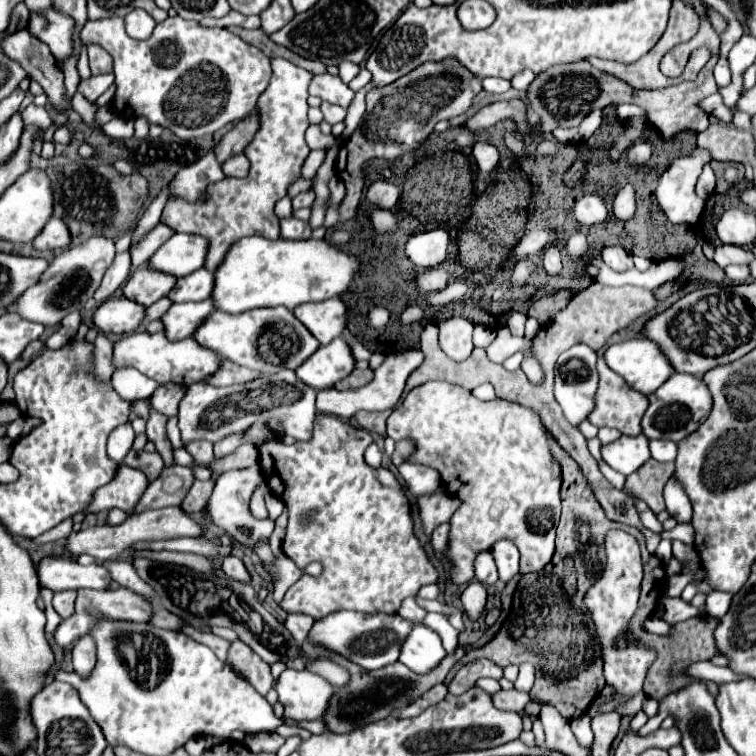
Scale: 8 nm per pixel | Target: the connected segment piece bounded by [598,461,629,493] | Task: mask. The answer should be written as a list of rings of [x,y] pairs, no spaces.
[[[598,461],[598,465],[601,473],[613,485],[613,487],[629,493],[625,490],[626,476],[611,469],[611,467],[609,467],[604,461]]]

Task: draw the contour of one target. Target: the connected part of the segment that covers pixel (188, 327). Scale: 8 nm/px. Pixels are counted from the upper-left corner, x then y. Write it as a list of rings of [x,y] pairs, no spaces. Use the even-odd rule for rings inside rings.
[[[205,299],[201,303],[171,305],[167,309],[167,313],[161,317],[163,331],[167,333],[167,339],[179,341],[179,339],[191,337],[193,331],[199,327],[199,323],[203,323],[211,311],[215,311],[211,299]]]

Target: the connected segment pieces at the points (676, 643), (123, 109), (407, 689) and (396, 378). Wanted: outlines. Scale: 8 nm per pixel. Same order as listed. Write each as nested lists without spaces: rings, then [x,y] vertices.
[[[653,589],[647,596],[640,597],[638,609],[629,623],[629,631],[625,637],[616,641],[617,647],[625,647],[629,641],[633,641],[637,645],[649,647],[656,652],[656,660],[649,668],[643,684],[644,693],[648,697],[653,697],[655,701],[665,699],[669,693],[675,693],[675,691],[688,686],[693,681],[693,678],[685,673],[688,666],[697,663],[697,661],[707,661],[707,659],[719,655],[719,649],[717,649],[715,639],[713,639],[713,631],[719,625],[717,617],[709,615],[709,619],[707,619],[707,617],[695,616],[677,623],[675,625],[675,639],[665,639],[663,636],[645,631],[643,623],[655,611],[656,600],[660,594],[658,589]]]
[[[119,17],[87,21],[81,31],[85,45],[101,45],[115,61],[115,95],[111,109],[123,117],[145,117],[151,125],[161,125],[181,139],[213,135],[221,127],[245,119],[255,111],[259,95],[267,89],[271,79],[269,57],[257,47],[245,43],[237,35],[219,27],[201,27],[197,21],[181,17],[167,17],[159,23],[149,39],[131,39],[125,33],[125,23]]]
[[[457,647],[453,655],[447,655],[443,659],[443,663],[439,663],[439,667],[435,667],[435,671],[429,671],[427,675],[419,675],[415,671],[411,671],[409,667],[405,667],[403,663],[395,661],[387,667],[375,669],[375,671],[367,671],[339,655],[335,655],[335,663],[339,663],[341,667],[345,667],[351,675],[347,687],[335,687],[335,695],[331,697],[331,703],[327,705],[327,715],[323,715],[323,723],[327,727],[327,731],[333,733],[349,733],[353,727],[361,727],[367,723],[375,723],[381,719],[387,719],[391,715],[397,715],[401,709],[405,709],[407,705],[411,705],[415,699],[419,699],[423,693],[427,693],[433,685],[443,683],[447,673],[451,671],[451,667],[465,655],[463,647]]]
[[[403,351],[395,355],[387,355],[385,361],[373,369],[373,379],[357,389],[347,389],[347,391],[337,391],[337,389],[323,389],[317,393],[317,411],[325,415],[335,415],[349,419],[357,411],[385,411],[393,409],[403,393],[407,377],[423,363],[423,353],[421,351]]]

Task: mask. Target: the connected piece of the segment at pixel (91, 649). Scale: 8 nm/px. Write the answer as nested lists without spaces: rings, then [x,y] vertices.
[[[83,635],[73,647],[73,669],[79,675],[89,675],[95,667],[95,641],[91,635]]]

